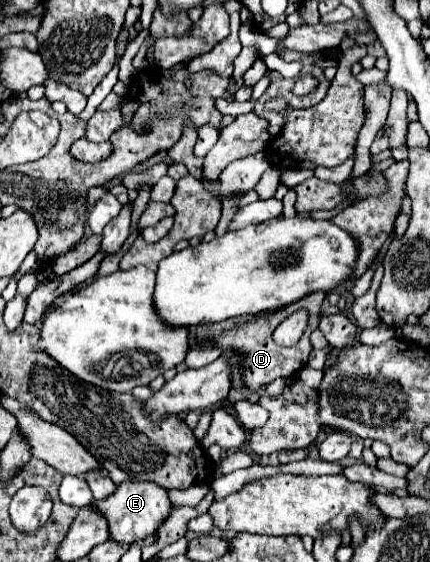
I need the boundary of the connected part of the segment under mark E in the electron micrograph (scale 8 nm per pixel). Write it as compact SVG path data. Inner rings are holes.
M123 481L111 497L107 497L105 501L93 501L93 505L101 513L105 513L105 517L109 517L111 539L115 539L119 543L127 543L127 545L139 543L143 539L155 535L173 511L167 489L153 485L153 483L145 483L145 481Z

